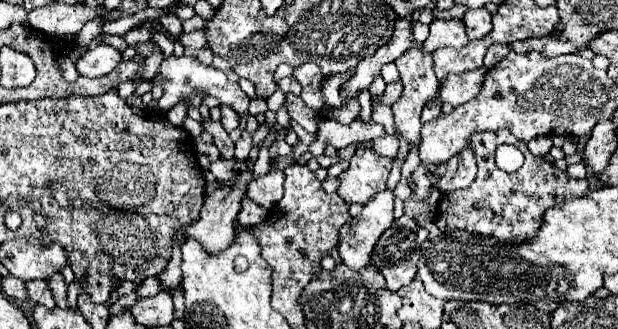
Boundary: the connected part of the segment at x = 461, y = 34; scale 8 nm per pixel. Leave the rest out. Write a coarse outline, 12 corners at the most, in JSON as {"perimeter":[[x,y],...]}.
{"perimeter":[[434,20],[424,52],[468,44],[462,20]]}

